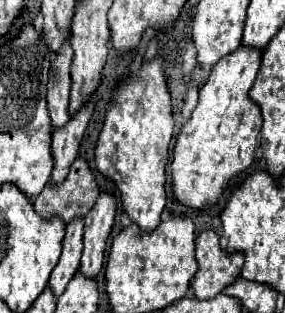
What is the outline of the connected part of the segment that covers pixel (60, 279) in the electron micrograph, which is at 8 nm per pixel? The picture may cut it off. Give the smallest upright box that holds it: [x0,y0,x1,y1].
[50,217,84,297]

